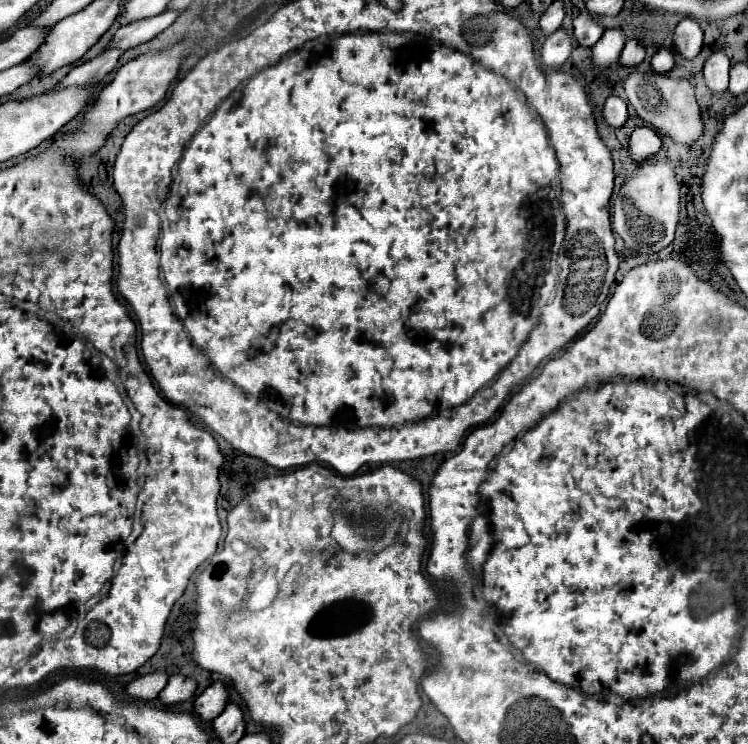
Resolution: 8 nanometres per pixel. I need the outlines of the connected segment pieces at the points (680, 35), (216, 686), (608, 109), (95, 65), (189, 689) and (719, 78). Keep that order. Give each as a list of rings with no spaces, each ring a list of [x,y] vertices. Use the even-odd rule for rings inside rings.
[[[684,17],[674,29],[674,47],[682,53],[682,57],[692,59],[702,49],[702,27],[698,21]]]
[[[216,681],[210,687],[206,687],[200,697],[196,697],[194,709],[200,715],[200,719],[212,721],[214,717],[218,717],[224,711],[226,701],[228,701],[228,689],[222,681]]]
[[[608,97],[606,105],[604,105],[604,119],[612,127],[622,127],[628,119],[626,101],[620,99],[620,97]]]
[[[106,49],[104,53],[100,53],[98,57],[76,65],[58,87],[68,87],[68,85],[84,85],[92,79],[104,79],[110,71],[116,69],[118,59],[120,59],[122,51],[120,49]]]
[[[180,673],[176,675],[170,675],[168,679],[168,685],[160,691],[158,699],[164,703],[164,705],[174,705],[174,703],[182,703],[186,699],[190,699],[196,691],[196,681],[192,677],[184,677]]]
[[[714,51],[704,65],[704,81],[712,93],[724,93],[728,89],[730,59],[724,51]]]

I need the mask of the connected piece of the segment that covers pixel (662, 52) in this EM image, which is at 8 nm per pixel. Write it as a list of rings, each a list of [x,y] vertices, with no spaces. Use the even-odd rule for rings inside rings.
[[[660,47],[660,49],[654,53],[654,57],[652,57],[652,61],[650,61],[650,67],[652,67],[652,71],[656,71],[656,73],[666,73],[666,71],[670,71],[670,69],[674,67],[674,53],[672,53],[672,49]]]

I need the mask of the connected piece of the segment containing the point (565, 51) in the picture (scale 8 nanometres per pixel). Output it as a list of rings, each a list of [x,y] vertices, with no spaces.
[[[564,29],[554,31],[552,35],[546,37],[544,45],[542,45],[542,63],[550,69],[562,67],[566,63],[566,59],[570,57],[572,51],[572,39]]]

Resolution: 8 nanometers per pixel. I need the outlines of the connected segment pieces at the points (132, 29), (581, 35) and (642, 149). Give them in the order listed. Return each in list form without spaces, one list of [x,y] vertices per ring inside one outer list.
[[[166,9],[160,15],[138,19],[138,21],[132,21],[128,25],[122,25],[116,31],[116,35],[114,35],[114,39],[110,41],[108,47],[120,47],[122,51],[126,51],[126,49],[132,49],[132,47],[136,47],[140,43],[146,43],[146,41],[154,39],[158,33],[162,33],[166,27],[170,27],[180,13],[182,11]]]
[[[582,13],[574,19],[574,37],[580,45],[592,47],[604,33],[604,27],[588,13]]]
[[[636,127],[630,137],[630,153],[634,161],[644,161],[658,153],[662,147],[662,137],[652,127]]]

